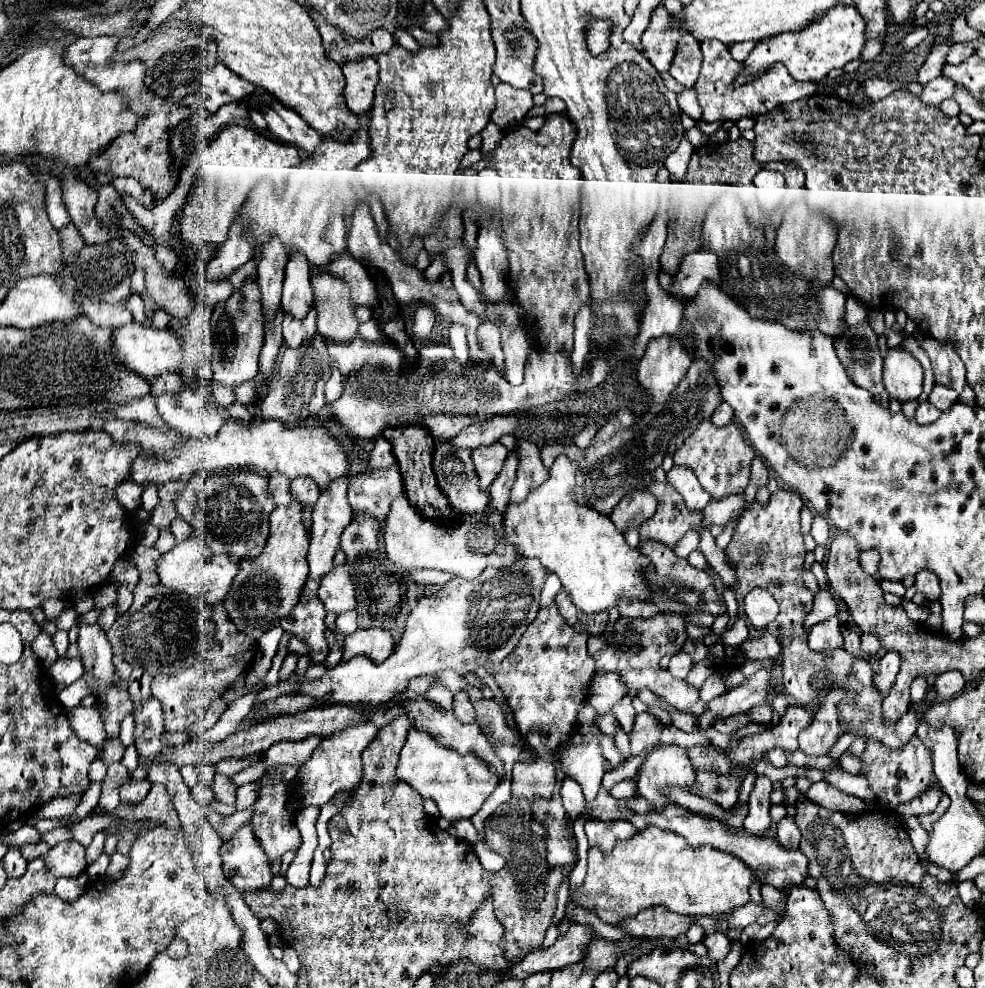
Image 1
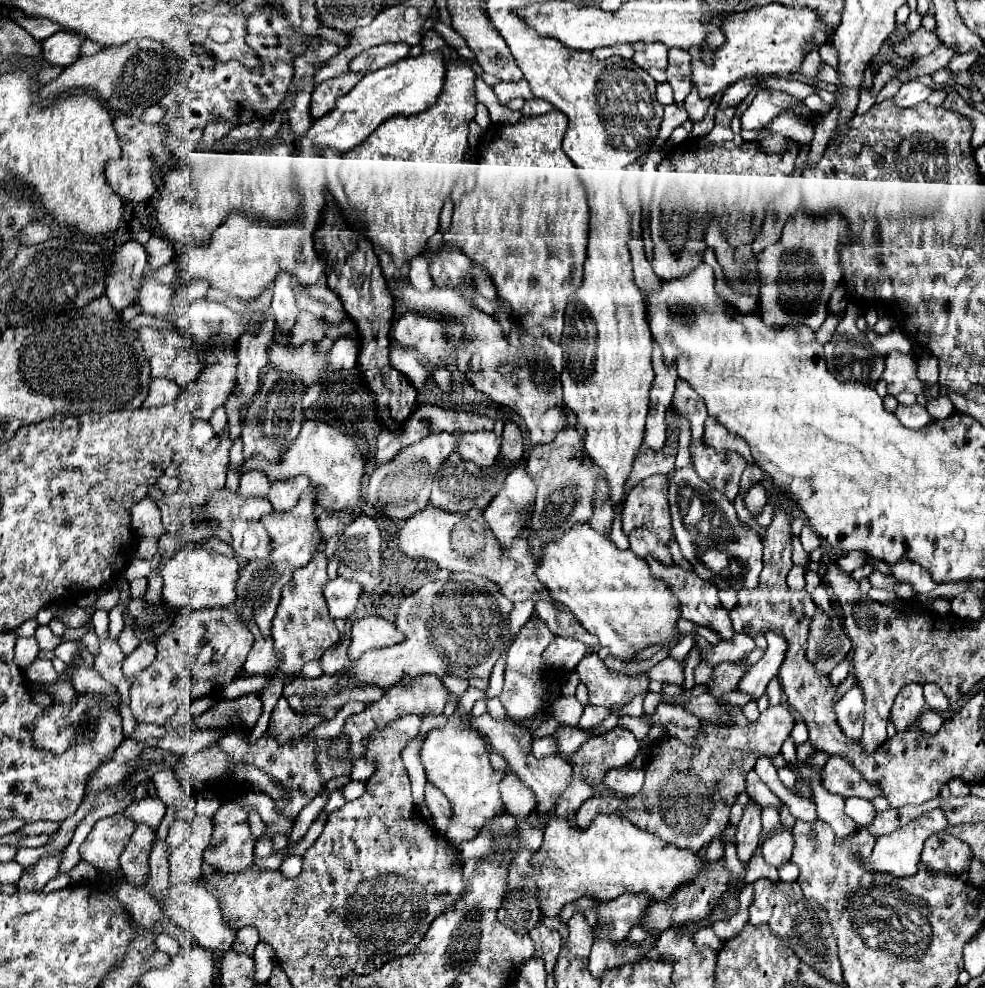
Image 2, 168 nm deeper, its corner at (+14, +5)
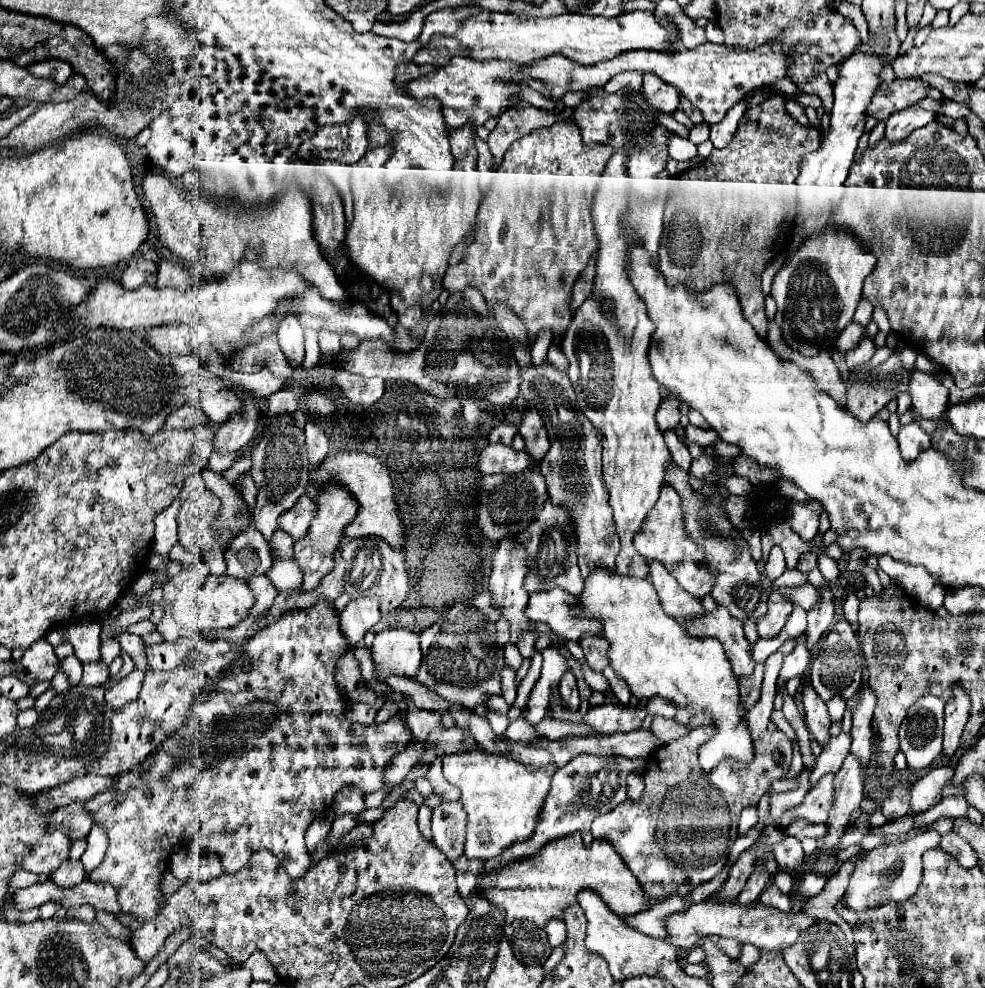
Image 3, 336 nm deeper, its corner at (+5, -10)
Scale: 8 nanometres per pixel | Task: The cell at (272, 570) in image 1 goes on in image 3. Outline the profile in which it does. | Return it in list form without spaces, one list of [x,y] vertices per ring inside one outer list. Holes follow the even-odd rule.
[[[327,481],[325,487],[321,487],[317,491],[317,515],[311,521],[309,533],[305,535],[305,539],[295,543],[295,559],[299,563],[299,567],[305,571],[305,583],[303,583],[303,591],[313,591],[321,579],[333,571],[335,563],[333,563],[333,553],[339,549],[343,537],[345,537],[345,527],[355,519],[357,511],[359,511],[359,503],[357,499],[345,489],[341,487],[341,483],[331,485],[331,481]]]

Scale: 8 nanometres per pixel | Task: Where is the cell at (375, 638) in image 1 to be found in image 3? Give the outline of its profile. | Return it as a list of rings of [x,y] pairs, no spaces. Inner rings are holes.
[[[385,629],[377,633],[375,645],[371,647],[373,659],[375,659],[375,671],[381,681],[385,681],[387,675],[417,675],[419,665],[421,665],[421,645],[419,645],[419,635],[409,629]]]

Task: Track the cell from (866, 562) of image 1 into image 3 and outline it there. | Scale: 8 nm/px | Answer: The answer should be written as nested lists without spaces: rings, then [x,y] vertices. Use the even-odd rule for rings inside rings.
[[[849,595],[849,597],[846,597],[843,605],[843,613],[845,619],[852,625],[856,625],[858,622],[858,608],[858,597],[855,597],[855,595]]]

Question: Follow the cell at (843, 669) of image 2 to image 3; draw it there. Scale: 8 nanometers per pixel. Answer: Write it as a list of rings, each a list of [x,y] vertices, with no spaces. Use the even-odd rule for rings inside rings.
[[[843,697],[829,699],[829,701],[827,701],[827,709],[829,709],[829,719],[831,719],[831,723],[841,721],[843,711],[845,711],[845,699],[843,699]]]

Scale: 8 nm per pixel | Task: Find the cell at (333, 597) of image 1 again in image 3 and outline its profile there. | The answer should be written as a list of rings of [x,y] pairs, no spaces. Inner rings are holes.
[[[361,597],[355,601],[357,603],[351,601],[351,605],[347,605],[339,613],[339,621],[341,621],[341,631],[349,641],[363,641],[365,633],[381,619],[379,599],[377,597]]]

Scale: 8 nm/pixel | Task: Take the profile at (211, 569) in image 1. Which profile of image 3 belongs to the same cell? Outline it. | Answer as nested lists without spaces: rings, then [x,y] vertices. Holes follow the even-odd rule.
[[[209,575],[199,591],[201,629],[227,629],[239,625],[255,603],[247,581],[229,575]]]

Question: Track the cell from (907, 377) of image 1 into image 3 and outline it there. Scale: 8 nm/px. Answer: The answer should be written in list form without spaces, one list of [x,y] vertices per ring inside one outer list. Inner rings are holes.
[[[913,371],[909,395],[913,399],[913,409],[923,419],[943,419],[949,407],[949,391],[935,375]]]

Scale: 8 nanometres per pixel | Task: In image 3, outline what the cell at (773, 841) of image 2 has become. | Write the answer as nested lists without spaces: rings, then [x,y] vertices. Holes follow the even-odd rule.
[[[779,871],[775,877],[773,877],[773,883],[781,889],[781,893],[789,893],[791,891],[791,885],[795,883],[793,875],[787,873],[787,871]]]

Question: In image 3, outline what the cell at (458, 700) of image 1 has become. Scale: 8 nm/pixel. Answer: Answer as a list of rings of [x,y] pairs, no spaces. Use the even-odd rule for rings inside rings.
[[[321,599],[311,609],[285,613],[279,621],[275,621],[269,627],[265,627],[259,633],[255,633],[255,637],[243,647],[243,655],[227,671],[223,671],[195,699],[187,723],[179,731],[171,733],[169,739],[165,739],[155,749],[155,753],[151,753],[147,757],[147,769],[123,773],[121,777],[117,777],[113,781],[113,785],[107,791],[97,793],[93,799],[89,799],[83,805],[83,809],[93,815],[93,821],[97,825],[103,825],[103,829],[107,833],[107,839],[109,839],[109,851],[107,851],[103,863],[95,871],[89,873],[89,879],[91,881],[101,881],[101,883],[111,883],[117,889],[117,899],[119,899],[119,905],[121,905],[123,913],[135,917],[139,923],[147,923],[147,921],[151,921],[151,919],[155,919],[159,915],[161,907],[165,905],[165,895],[161,893],[161,885],[163,885],[163,873],[169,867],[169,859],[171,859],[175,849],[185,847],[195,837],[207,840],[207,847],[215,855],[219,855],[221,865],[223,865],[223,869],[227,873],[239,871],[251,859],[251,855],[255,851],[269,849],[273,855],[277,855],[277,859],[281,861],[283,869],[291,877],[299,879],[301,875],[307,873],[307,869],[311,865],[309,851],[307,851],[307,845],[305,845],[305,831],[311,825],[311,821],[323,813],[326,808],[325,803],[331,803],[335,793],[339,792],[343,787],[347,787],[347,785],[355,785],[355,787],[363,789],[365,793],[375,793],[375,791],[379,791],[383,787],[383,769],[391,763],[391,757],[395,757],[397,753],[401,753],[401,749],[405,749],[405,745],[409,741],[409,733],[407,733],[407,729],[405,729],[405,725],[403,725],[399,715],[395,715],[389,721],[379,723],[379,725],[359,725],[359,723],[353,725],[353,723],[349,723],[345,719],[347,703],[343,699],[337,699],[337,697],[341,697],[341,693],[339,693],[339,689],[335,685],[335,663],[347,649],[349,649],[349,641],[345,639],[345,635],[339,629],[339,617],[337,617],[335,609],[333,609],[333,603],[327,603],[327,601]]]

